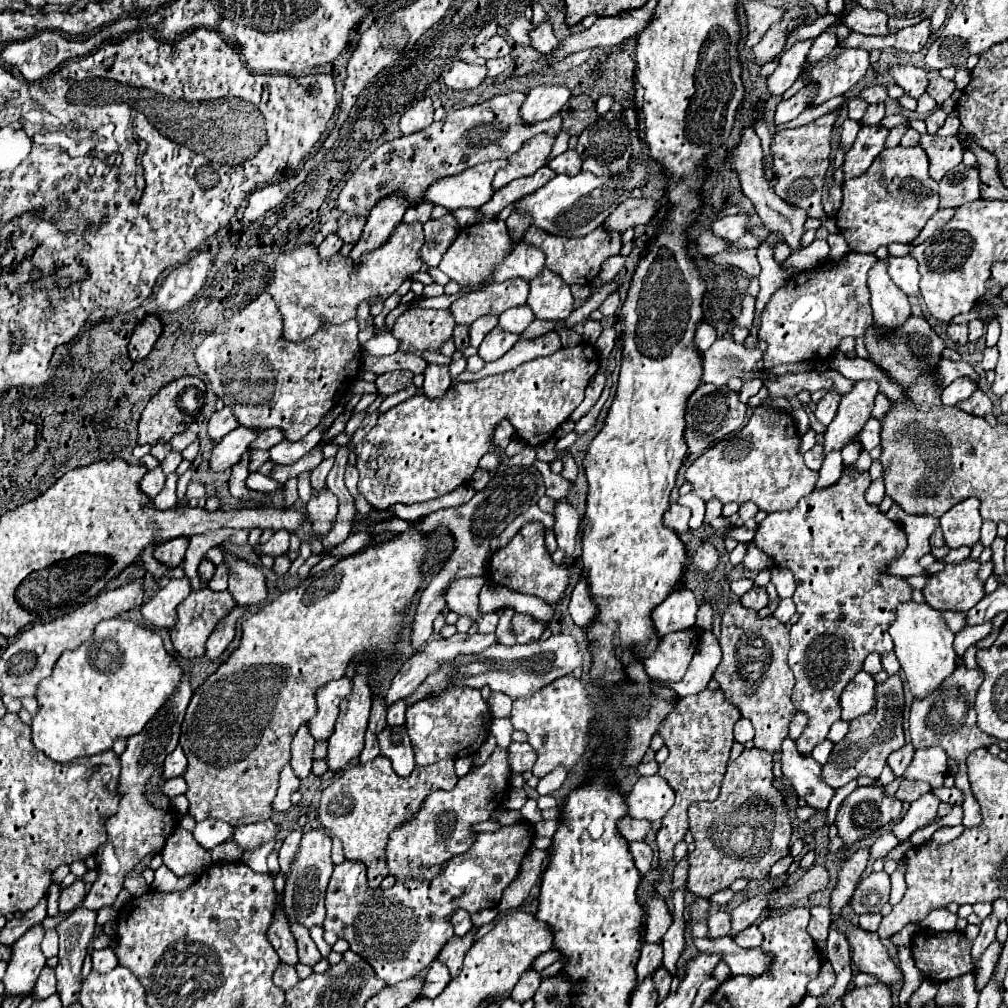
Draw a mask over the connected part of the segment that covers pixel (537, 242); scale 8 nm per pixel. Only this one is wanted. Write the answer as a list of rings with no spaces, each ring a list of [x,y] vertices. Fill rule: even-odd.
[[[530,226],[522,240],[534,244],[540,250],[544,250],[546,266],[550,270],[554,270],[568,286],[572,286],[572,284],[590,284],[598,276],[602,262],[608,260],[610,256],[620,254],[620,248],[622,248],[622,232],[610,230],[606,226],[598,226],[596,230],[592,230],[590,234],[580,236],[580,238],[562,238],[562,236],[548,234],[548,232],[544,232],[536,226]]]

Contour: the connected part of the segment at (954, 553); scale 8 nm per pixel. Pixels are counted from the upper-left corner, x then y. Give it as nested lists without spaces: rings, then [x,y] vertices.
[[[960,547],[958,549],[951,549],[944,559],[938,560],[938,562],[945,562],[946,564],[956,564],[956,562],[962,562],[962,560],[966,560],[968,556],[970,556],[971,548],[969,547]]]

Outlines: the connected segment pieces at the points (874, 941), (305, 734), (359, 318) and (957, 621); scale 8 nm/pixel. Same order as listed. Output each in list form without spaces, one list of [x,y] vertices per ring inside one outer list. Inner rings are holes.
[[[840,918],[834,926],[838,926],[838,930],[848,936],[848,942],[852,946],[852,962],[860,972],[878,976],[878,980],[890,988],[902,982],[902,970],[890,958],[888,948],[880,942],[876,932],[866,934],[864,930],[858,930],[858,926],[854,928],[852,924],[848,924],[844,918]]]
[[[302,724],[298,728],[298,732],[294,734],[294,740],[292,740],[292,768],[294,768],[294,774],[304,780],[308,778],[310,774],[310,768],[312,768],[312,750],[314,750],[314,738],[308,730],[306,724]]]
[[[362,302],[362,306],[358,306],[358,314],[356,314],[355,319],[360,328],[374,326],[374,318],[370,316],[370,302]]]
[[[942,612],[942,616],[946,618],[948,626],[954,630],[954,632],[960,632],[964,628],[964,614],[962,612]]]

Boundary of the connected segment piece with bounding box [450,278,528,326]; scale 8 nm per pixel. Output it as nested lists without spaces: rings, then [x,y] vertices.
[[[512,278],[500,284],[486,286],[484,290],[474,290],[470,294],[464,294],[450,306],[450,312],[458,324],[470,326],[480,316],[486,314],[500,316],[504,310],[512,306],[526,304],[526,294],[528,294],[528,282],[522,278]]]

